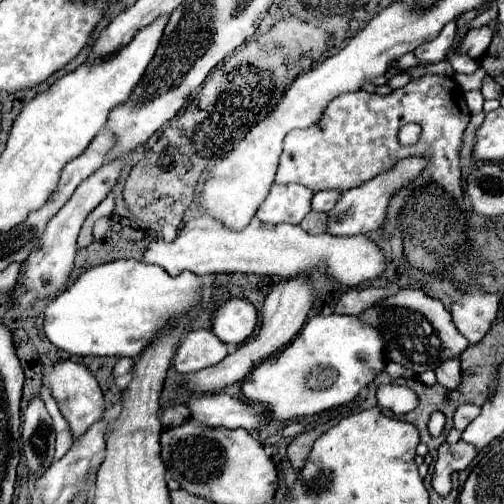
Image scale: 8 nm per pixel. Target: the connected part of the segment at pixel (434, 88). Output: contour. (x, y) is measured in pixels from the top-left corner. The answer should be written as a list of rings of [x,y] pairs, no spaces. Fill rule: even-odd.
[[[424,75],[412,79],[402,89],[388,95],[354,91],[336,97],[322,113],[316,125],[308,129],[296,129],[284,139],[284,151],[276,173],[276,183],[300,183],[314,193],[324,189],[346,191],[358,187],[362,181],[370,181],[384,169],[390,171],[396,161],[418,155],[426,157],[426,167],[420,177],[400,187],[388,205],[384,233],[394,237],[396,233],[404,241],[404,253],[416,269],[434,273],[458,283],[464,291],[460,301],[450,307],[454,325],[470,341],[480,341],[498,311],[498,295],[488,293],[482,287],[472,289],[476,281],[480,255],[468,243],[468,211],[462,207],[464,189],[460,173],[460,149],[470,113],[464,101],[464,91],[446,75]],[[406,123],[418,123],[422,135],[416,145],[404,147],[398,141],[398,131]]]

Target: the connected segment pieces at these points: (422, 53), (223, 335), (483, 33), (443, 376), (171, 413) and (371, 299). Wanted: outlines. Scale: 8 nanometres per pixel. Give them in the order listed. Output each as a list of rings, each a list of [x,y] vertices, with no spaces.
[[[450,21],[450,23],[440,31],[440,35],[438,35],[436,39],[432,39],[432,41],[428,41],[428,43],[424,43],[424,45],[420,45],[420,47],[414,49],[416,59],[418,59],[420,63],[424,63],[424,65],[426,65],[426,63],[438,63],[438,61],[442,61],[442,59],[446,57],[448,47],[450,47],[452,41],[454,41],[454,35],[456,35],[456,23]]]
[[[230,299],[222,303],[212,317],[212,331],[220,341],[242,345],[258,325],[258,311],[246,299]]]
[[[478,27],[478,29],[470,29],[464,37],[464,41],[460,43],[460,53],[466,53],[472,59],[478,59],[486,53],[490,39],[492,37],[492,29],[490,27]]]
[[[452,359],[452,361],[444,361],[438,369],[436,369],[436,377],[438,383],[446,389],[458,389],[462,383],[462,373],[460,373],[460,359]]]
[[[172,403],[168,405],[162,415],[160,415],[160,421],[164,427],[176,427],[176,425],[182,425],[190,419],[190,411],[186,405],[178,405],[178,403]]]
[[[356,287],[346,291],[338,305],[336,305],[336,313],[342,315],[360,315],[364,313],[368,307],[376,305],[378,301],[382,301],[384,297],[388,297],[386,289],[376,289],[376,287]]]

